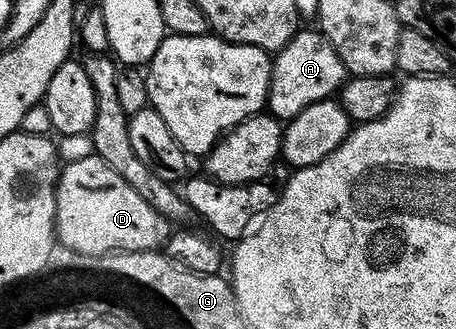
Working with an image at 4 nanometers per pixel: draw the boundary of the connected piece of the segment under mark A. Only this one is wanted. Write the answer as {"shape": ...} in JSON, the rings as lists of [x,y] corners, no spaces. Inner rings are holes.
{"shape":[[[298,28],[296,35],[283,48],[276,50],[271,64],[273,70],[269,80],[267,109],[282,123],[295,119],[295,115],[299,115],[299,111],[304,111],[305,108],[311,107],[311,103],[330,100],[347,80],[343,59],[339,59],[339,55],[335,55],[335,47],[331,47],[329,40],[316,28]]]}

